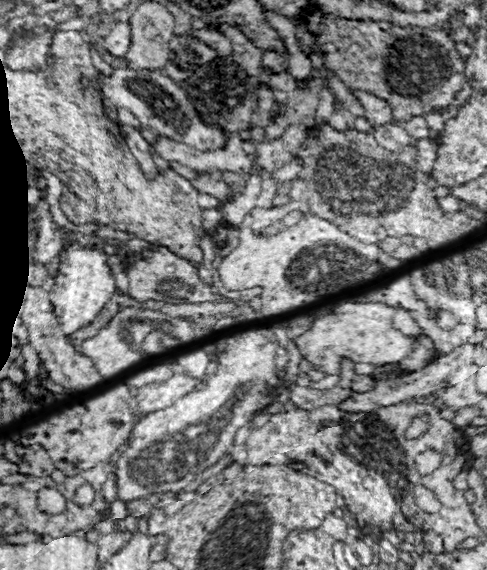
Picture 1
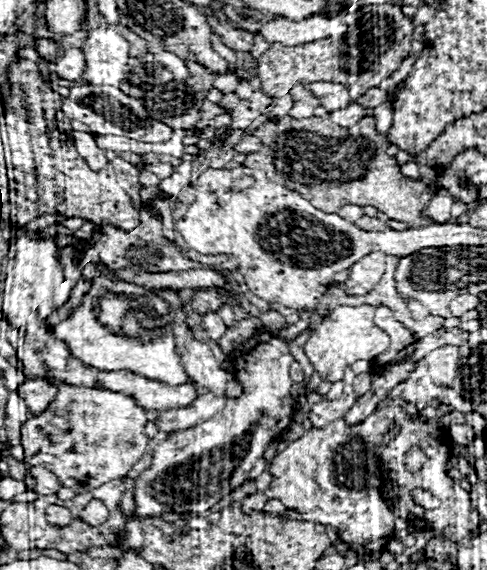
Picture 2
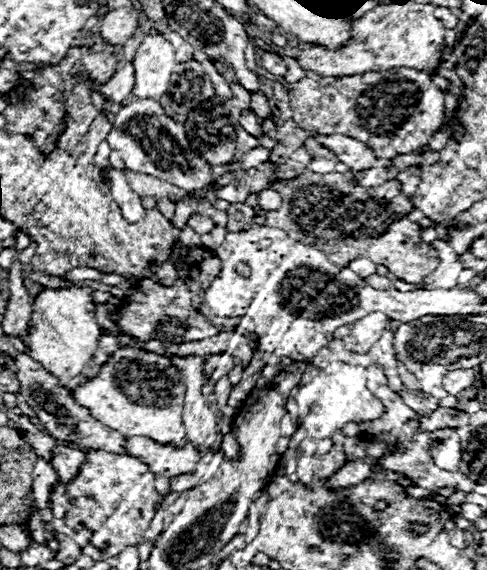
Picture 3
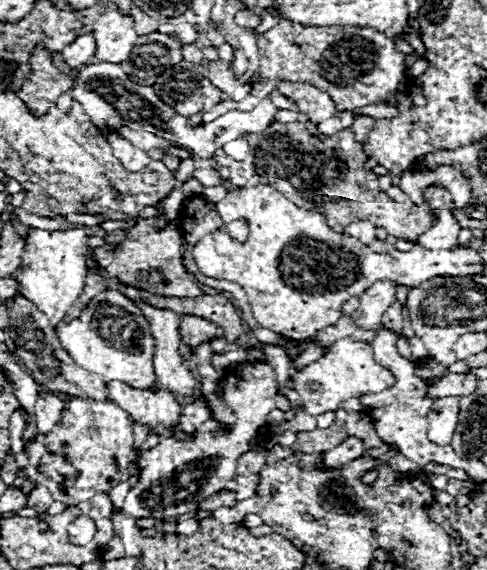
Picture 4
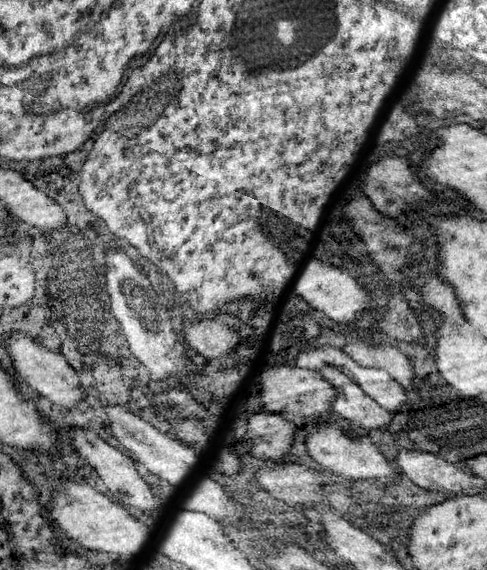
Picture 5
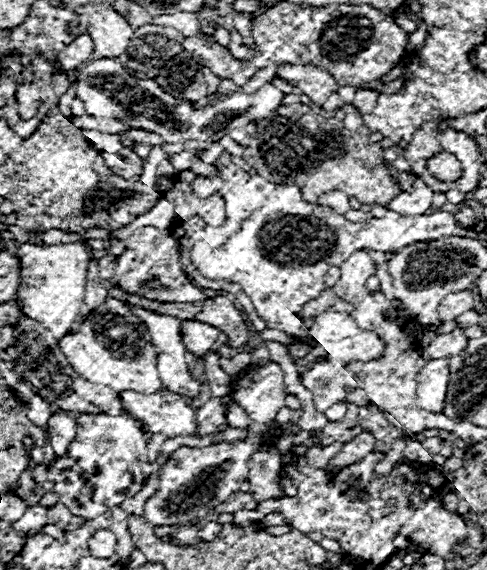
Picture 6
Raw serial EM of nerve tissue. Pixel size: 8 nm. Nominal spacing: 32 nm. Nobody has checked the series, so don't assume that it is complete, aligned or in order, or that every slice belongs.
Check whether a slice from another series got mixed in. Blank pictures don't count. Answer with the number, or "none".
5

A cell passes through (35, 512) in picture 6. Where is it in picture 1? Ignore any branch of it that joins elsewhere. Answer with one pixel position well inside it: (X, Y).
(1, 468)

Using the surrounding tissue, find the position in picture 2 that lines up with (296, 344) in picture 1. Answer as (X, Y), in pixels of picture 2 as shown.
(307, 353)

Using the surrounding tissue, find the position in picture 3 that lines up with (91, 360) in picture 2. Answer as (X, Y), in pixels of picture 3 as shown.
(114, 426)

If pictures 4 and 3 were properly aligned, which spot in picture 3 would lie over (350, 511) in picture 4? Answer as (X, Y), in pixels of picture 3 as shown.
(358, 538)

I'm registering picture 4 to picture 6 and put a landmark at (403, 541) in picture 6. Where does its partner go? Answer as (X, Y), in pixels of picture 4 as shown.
(382, 551)

